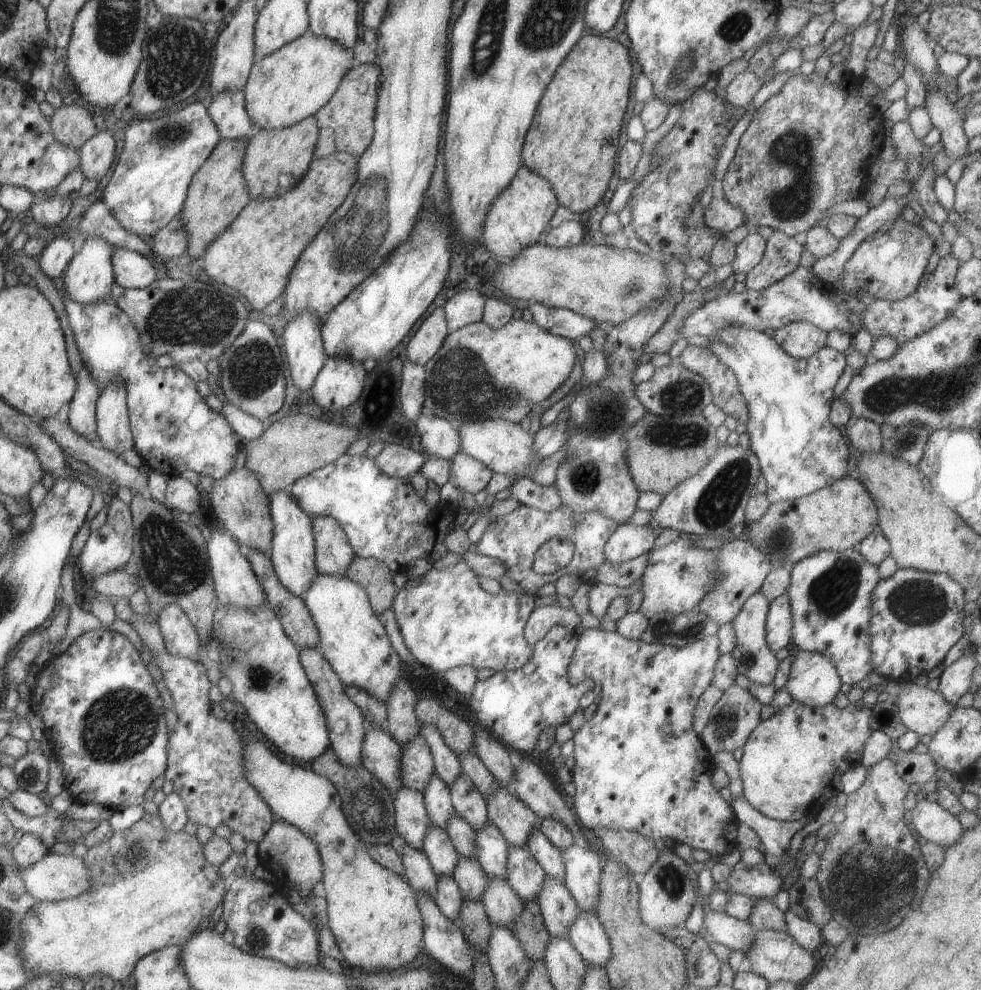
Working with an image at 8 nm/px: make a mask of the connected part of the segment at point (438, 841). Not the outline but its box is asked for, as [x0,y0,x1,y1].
[421,823,459,877]

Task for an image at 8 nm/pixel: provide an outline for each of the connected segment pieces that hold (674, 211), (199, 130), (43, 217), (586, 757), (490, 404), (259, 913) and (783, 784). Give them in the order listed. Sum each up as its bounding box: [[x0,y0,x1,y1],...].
[[630,87,729,284],[101,102,220,238],[28,193,71,227],[568,629,737,858],[424,320,576,425],[220,875,321,967],[739,700,872,822]]

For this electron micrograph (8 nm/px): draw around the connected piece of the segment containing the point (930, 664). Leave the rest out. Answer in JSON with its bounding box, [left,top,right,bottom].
[870,569,963,681]

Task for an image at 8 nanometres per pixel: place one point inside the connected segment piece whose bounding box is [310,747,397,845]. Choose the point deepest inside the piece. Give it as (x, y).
(366, 804)

